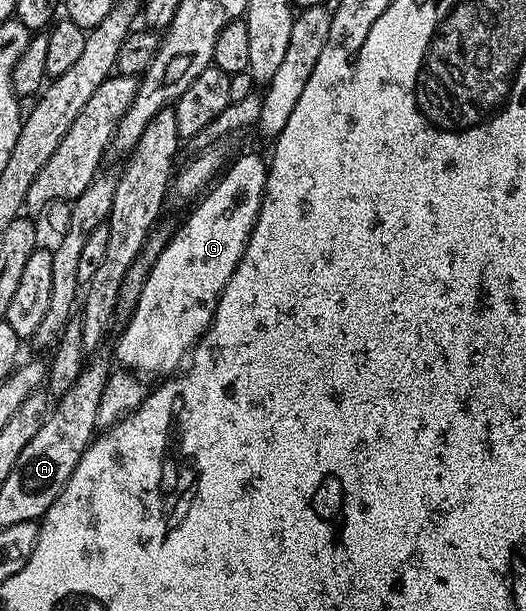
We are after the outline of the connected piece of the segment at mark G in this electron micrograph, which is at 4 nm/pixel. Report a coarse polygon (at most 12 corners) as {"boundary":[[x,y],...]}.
{"boundary":[[242,156],[156,258],[114,348],[187,363],[258,221],[268,164]]}

